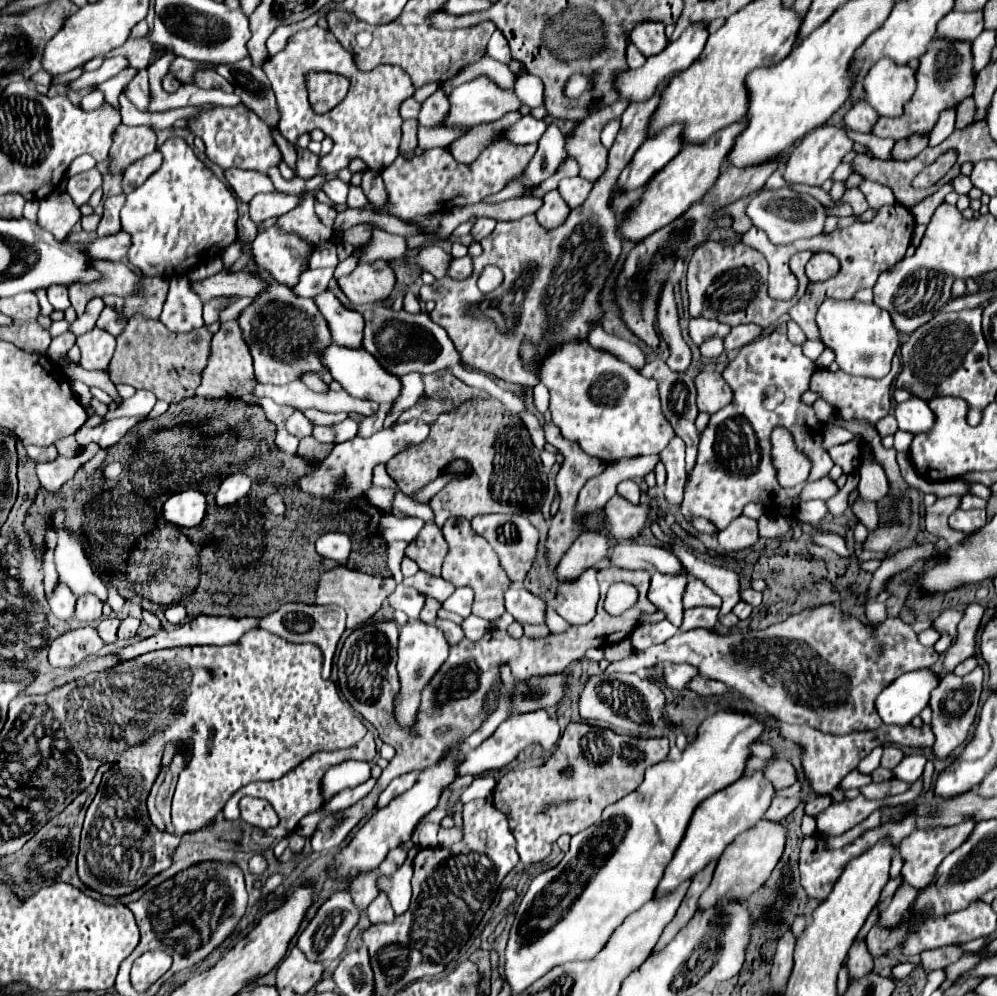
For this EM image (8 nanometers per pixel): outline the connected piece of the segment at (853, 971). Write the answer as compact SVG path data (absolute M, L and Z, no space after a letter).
M854 944L848 952L848 976L850 980L854 978L864 978L872 972L872 956L866 950L866 944Z

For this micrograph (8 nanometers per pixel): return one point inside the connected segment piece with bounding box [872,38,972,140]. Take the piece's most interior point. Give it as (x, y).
(933, 75)

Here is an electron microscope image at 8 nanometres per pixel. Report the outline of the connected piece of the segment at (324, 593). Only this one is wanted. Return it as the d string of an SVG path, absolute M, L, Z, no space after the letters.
M344 564L336 570L330 570L326 574L322 574L320 586L318 586L318 594L316 594L316 604L336 604L342 606L348 614L348 628L360 628L364 626L382 606L382 602L392 594L397 586L396 581L392 577L386 576L370 576L358 570L348 570Z

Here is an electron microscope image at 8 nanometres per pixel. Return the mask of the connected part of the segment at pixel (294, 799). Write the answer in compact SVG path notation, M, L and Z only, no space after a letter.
M368 732L360 742L358 746L352 746L352 748L346 748L346 750L334 750L334 752L316 752L314 756L306 758L302 764L298 764L294 770L290 770L288 774L284 774L280 780L274 780L274 782L256 782L256 784L248 784L244 788L240 788L236 794L232 794L232 798L226 802L226 806L234 806L234 820L240 820L240 810L238 810L238 802L242 796L260 796L260 798L268 798L268 802L272 804L279 817L278 826L272 828L272 834L276 840L280 838L286 838L294 832L294 828L298 826L300 818L312 810L316 810L316 806L322 806L324 798L320 794L320 778L322 774L332 766L332 764L338 764L338 762L344 762L344 760L374 760L376 756L376 742L374 742L374 734Z

